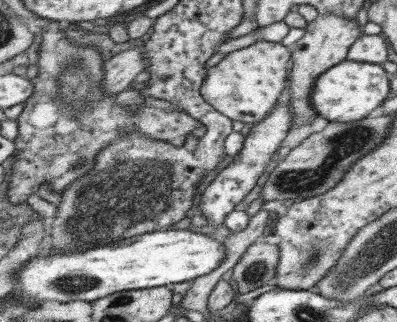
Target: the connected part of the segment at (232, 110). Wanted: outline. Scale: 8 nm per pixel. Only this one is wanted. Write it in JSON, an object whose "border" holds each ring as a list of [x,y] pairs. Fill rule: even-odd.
{"border":[[[256,41],[250,46],[225,53],[218,64],[206,70],[206,77],[199,86],[199,95],[204,102],[231,121],[258,123],[269,115],[282,96],[289,65],[287,46],[279,42]]]}

